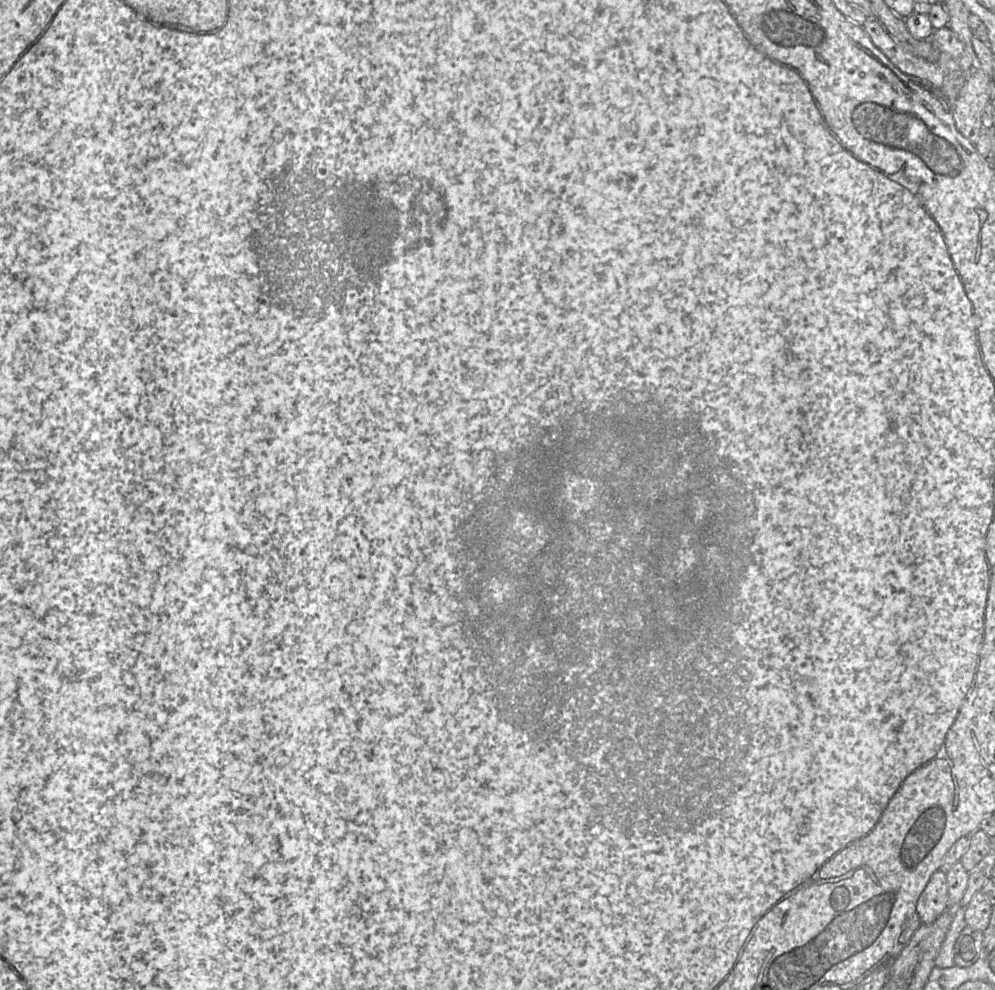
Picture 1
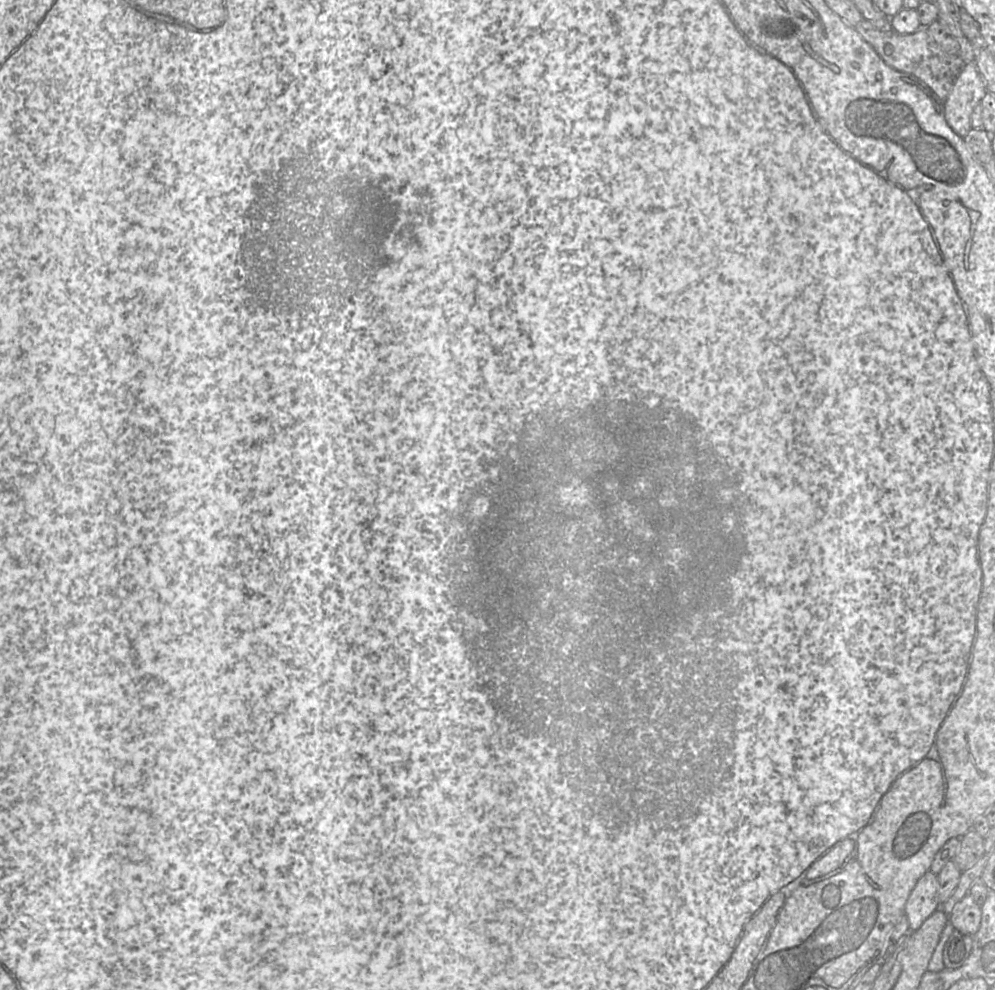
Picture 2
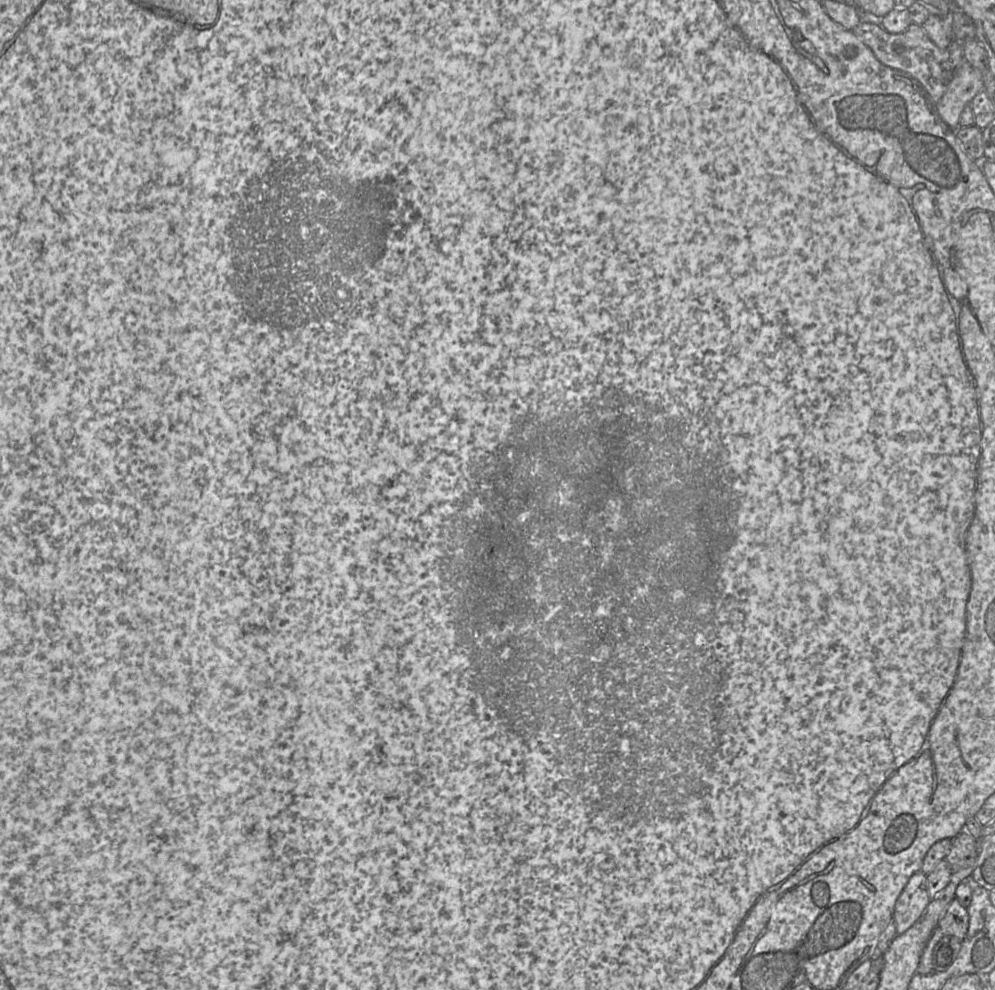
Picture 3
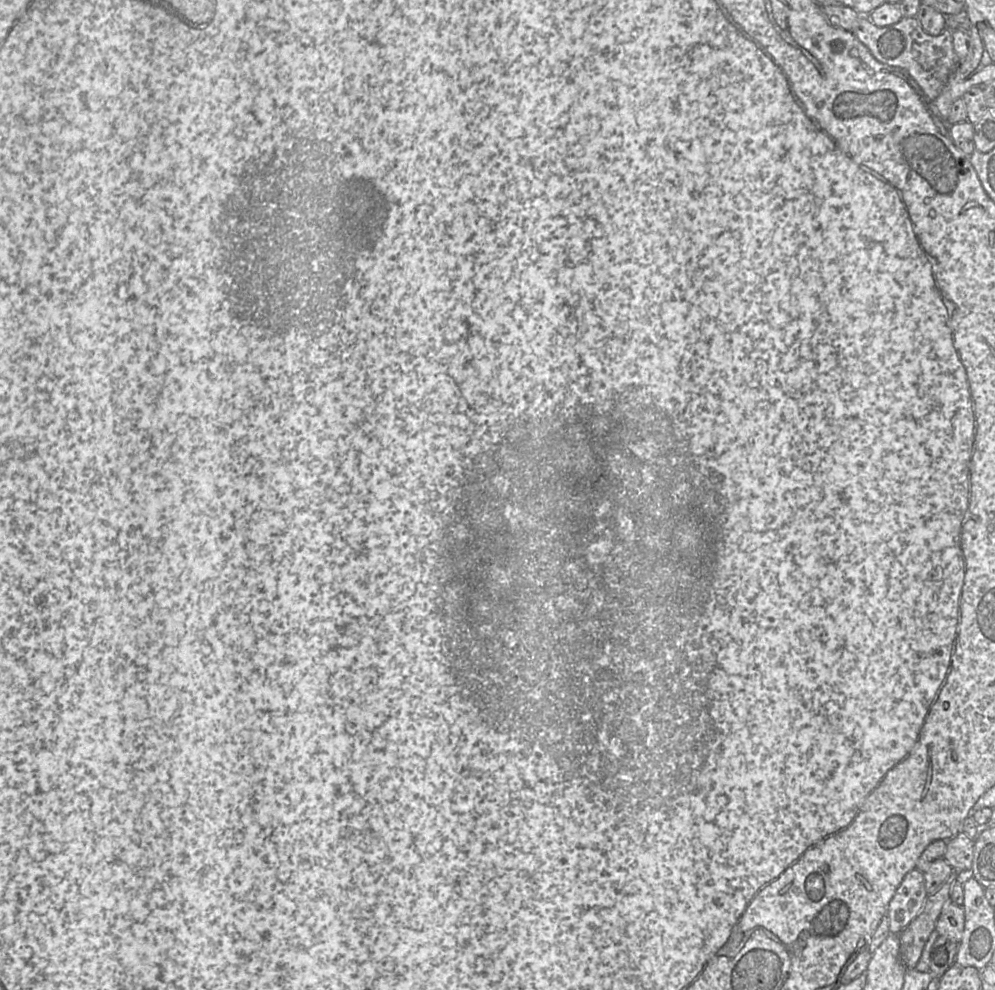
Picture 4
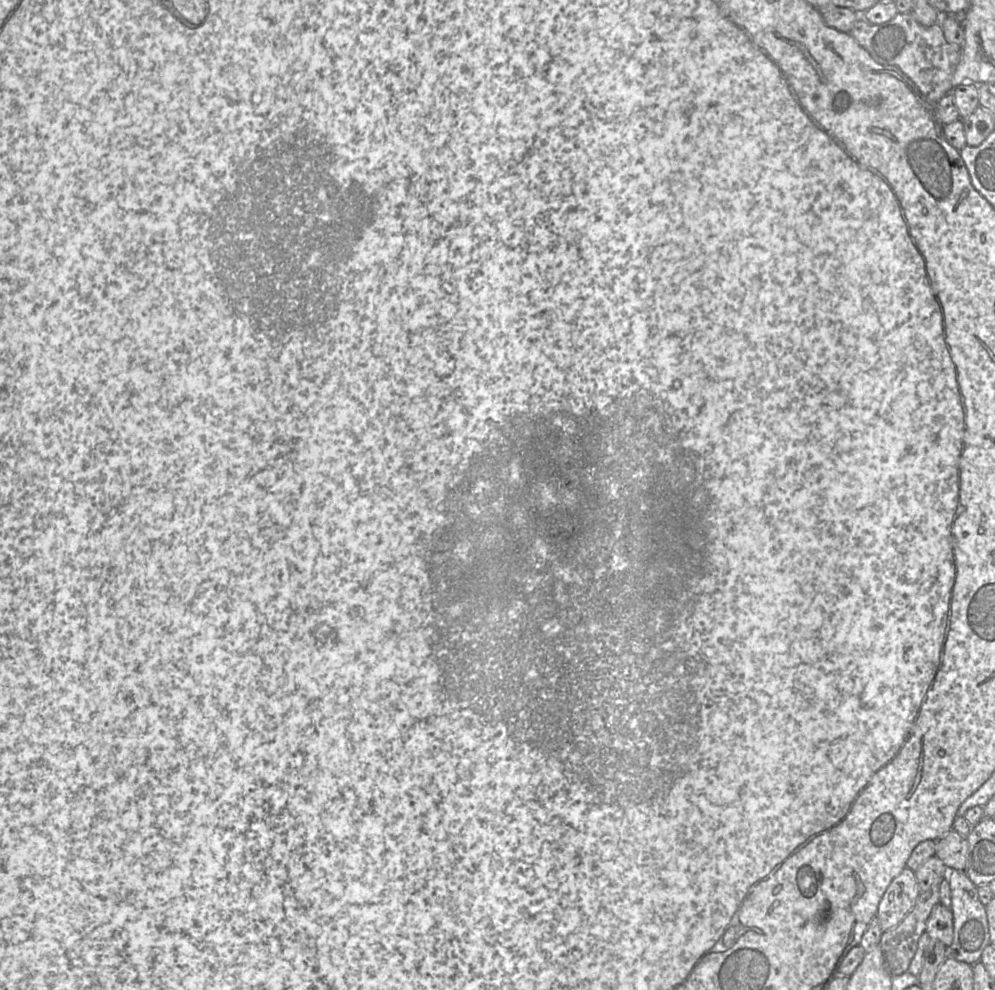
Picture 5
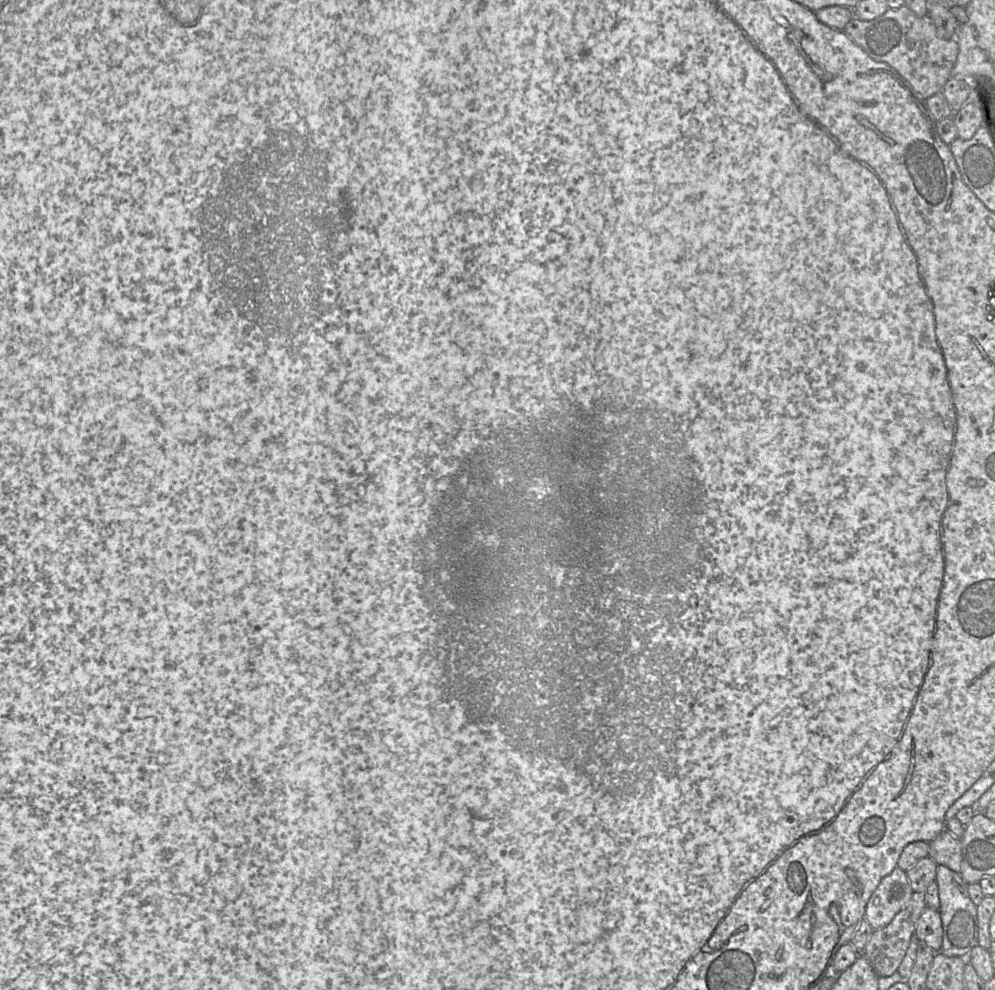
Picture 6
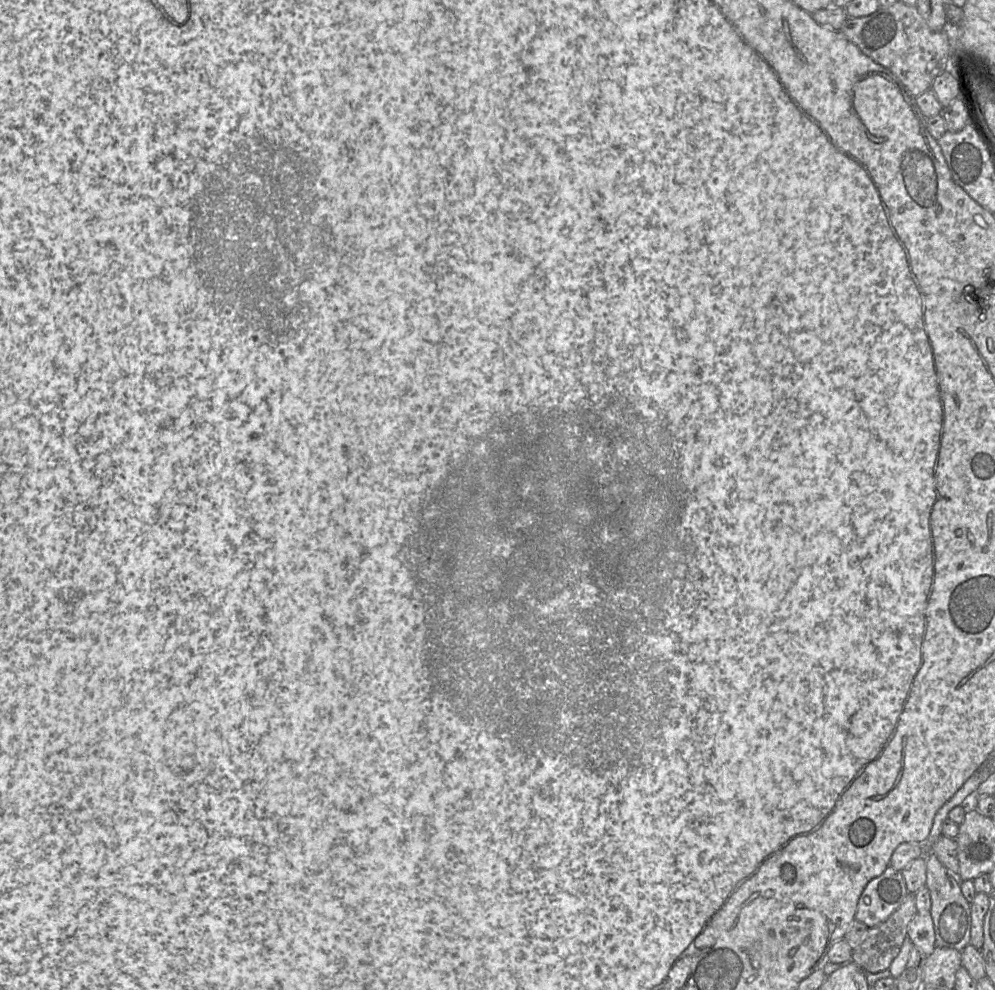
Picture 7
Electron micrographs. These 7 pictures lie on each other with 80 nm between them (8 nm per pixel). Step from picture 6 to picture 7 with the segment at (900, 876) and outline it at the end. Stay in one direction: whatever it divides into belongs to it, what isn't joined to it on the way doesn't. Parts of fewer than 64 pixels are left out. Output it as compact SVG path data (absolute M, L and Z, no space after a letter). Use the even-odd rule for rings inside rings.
M889 866L881 875L871 879L861 892L855 920L864 923L869 928L877 926L886 921L909 894L911 893L906 887L901 871L897 871Z

